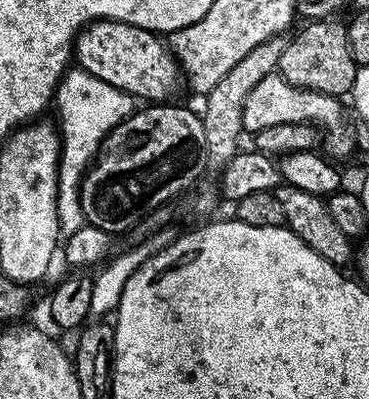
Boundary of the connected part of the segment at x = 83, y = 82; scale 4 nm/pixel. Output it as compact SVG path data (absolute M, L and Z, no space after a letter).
M78 68L68 69L55 90L54 105L59 105L57 129L59 132L59 187L57 188L57 216L59 229L64 235L77 232L85 225L79 203L79 184L95 161L99 145L117 124L121 124L137 109L136 99L105 80L97 80L89 72Z

